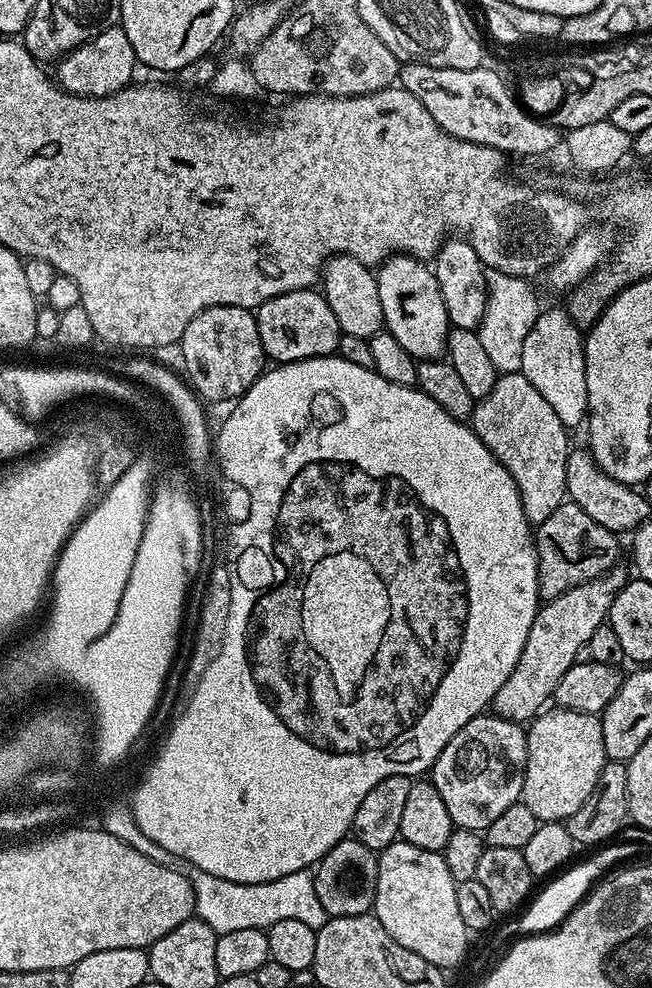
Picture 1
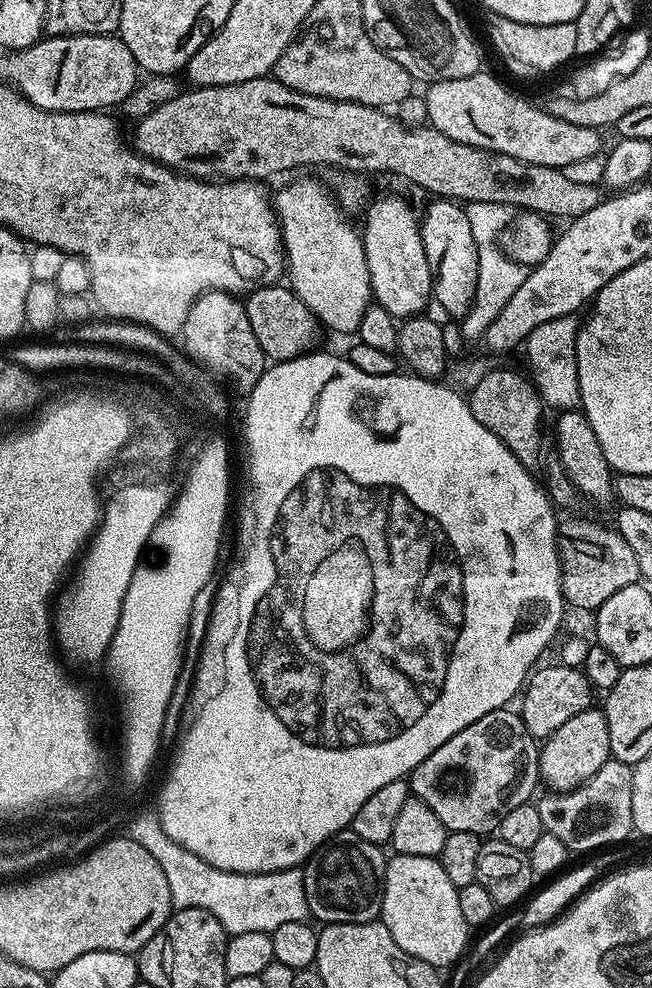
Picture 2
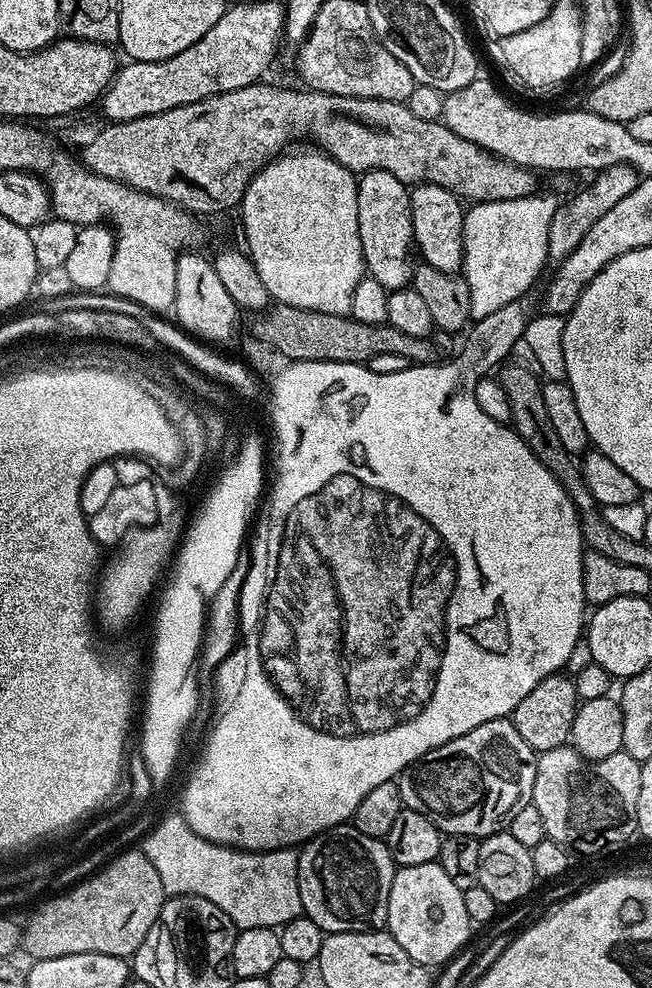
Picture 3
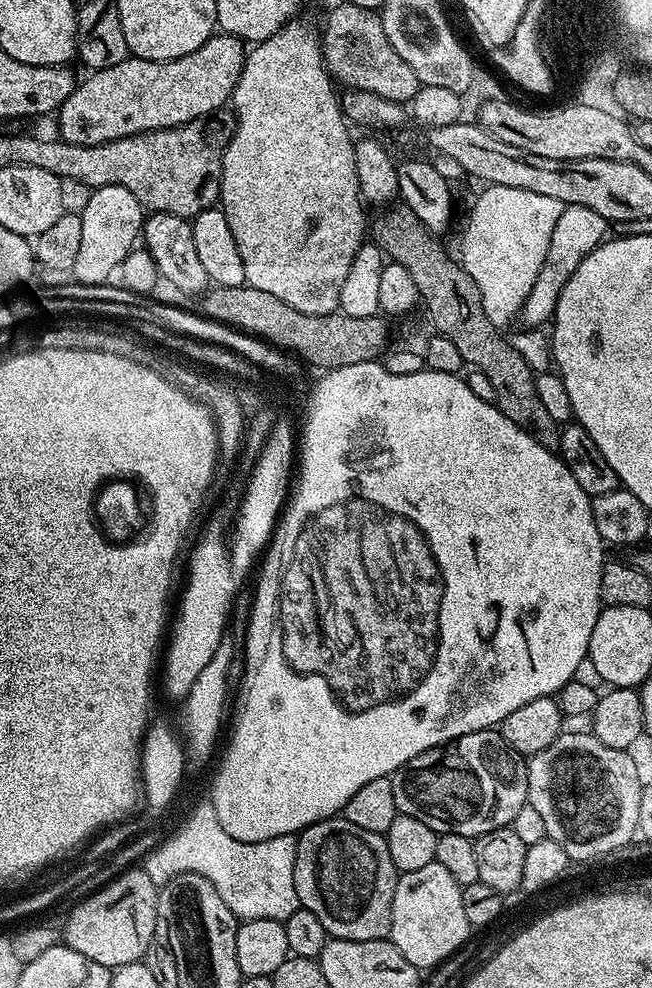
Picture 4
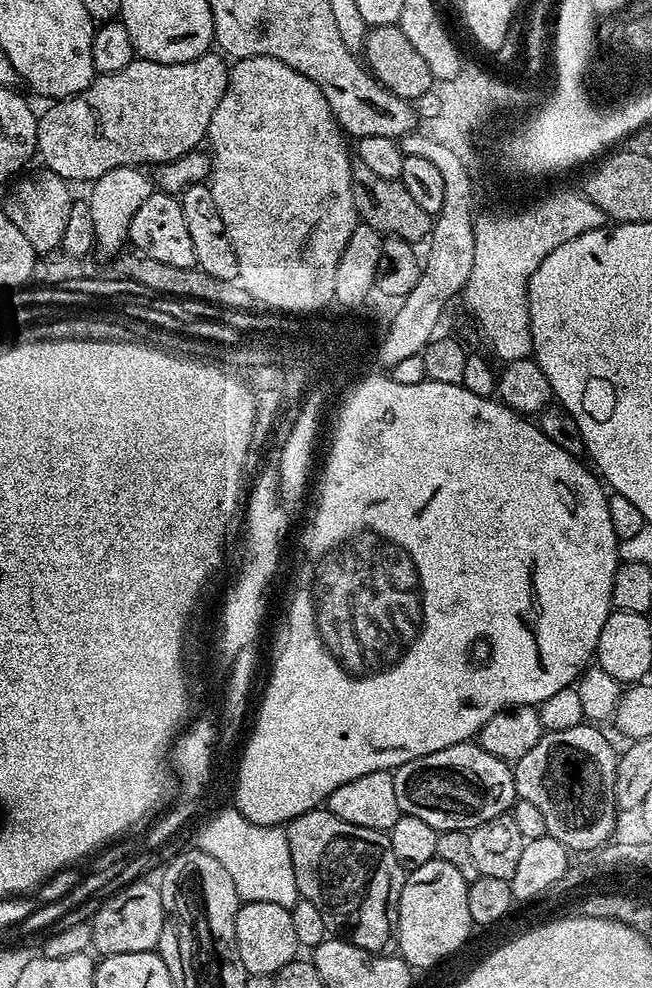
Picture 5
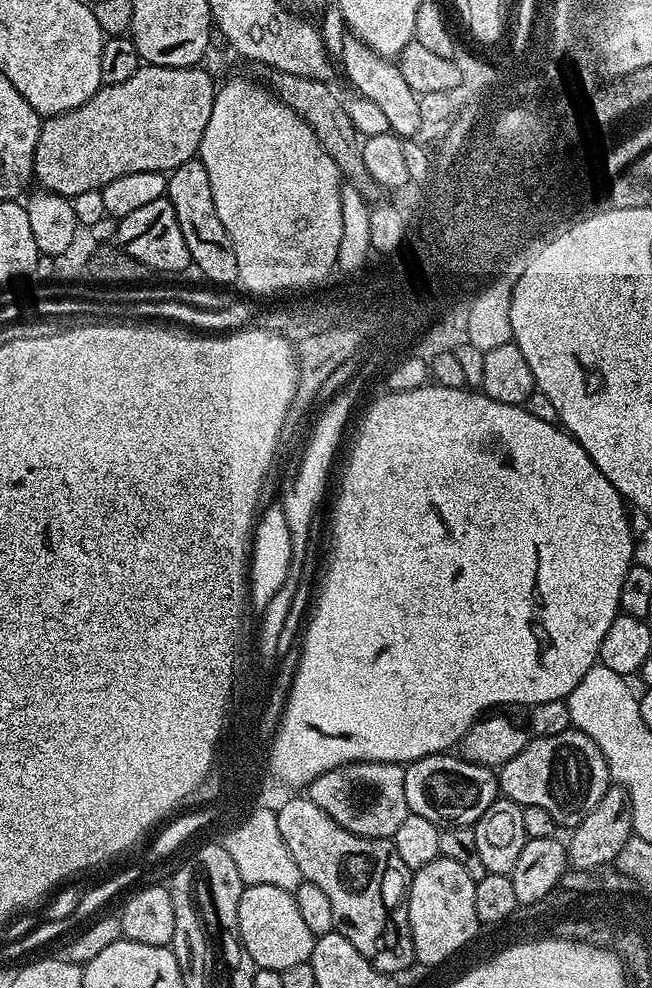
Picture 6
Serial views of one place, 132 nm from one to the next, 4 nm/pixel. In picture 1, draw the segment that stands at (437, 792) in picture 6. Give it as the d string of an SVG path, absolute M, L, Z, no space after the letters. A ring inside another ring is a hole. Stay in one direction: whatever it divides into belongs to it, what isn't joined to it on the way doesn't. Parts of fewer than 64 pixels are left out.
M481 714L466 722L466 726L462 726L462 730L446 742L442 754L438 754L430 769L431 782L438 794L442 794L442 802L446 802L446 810L450 810L453 825L483 833L498 814L503 814L510 805L517 803L522 797L527 757L528 734L517 721L495 714Z

